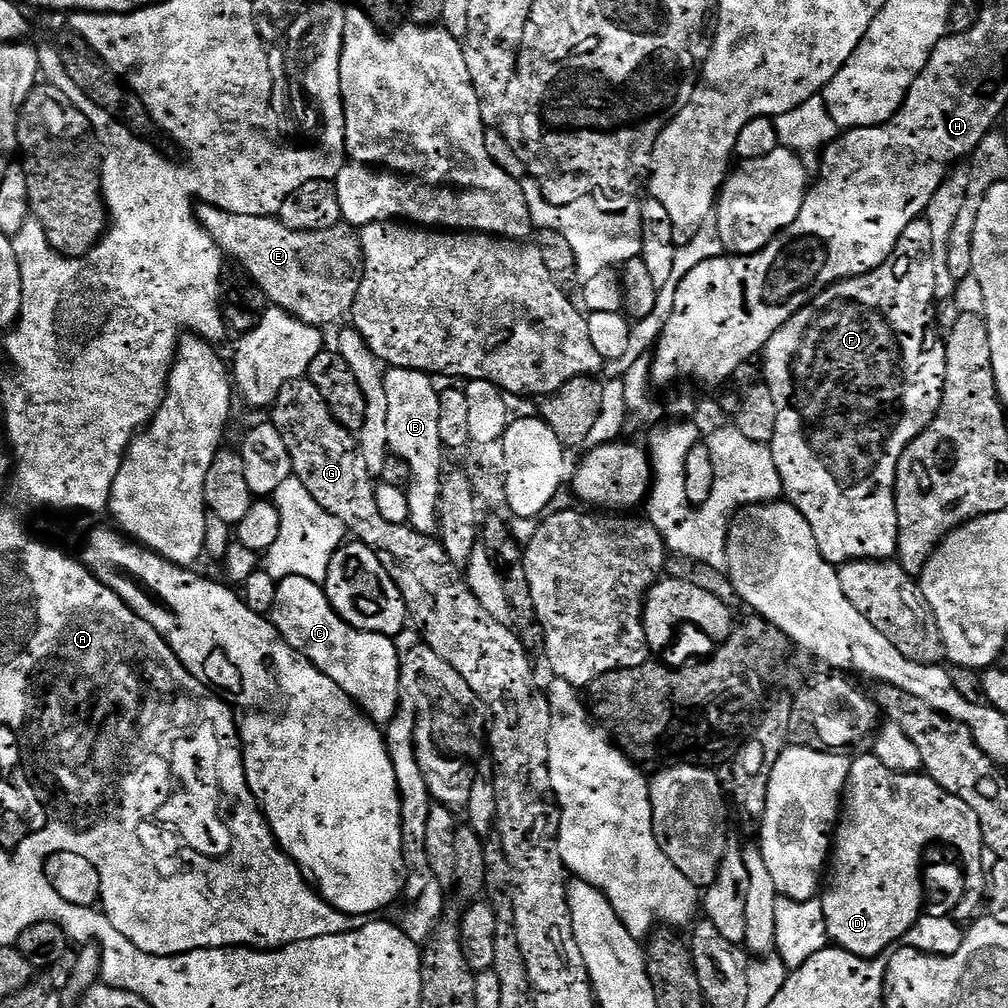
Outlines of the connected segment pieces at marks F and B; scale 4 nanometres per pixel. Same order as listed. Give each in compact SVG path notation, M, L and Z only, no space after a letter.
M921 218L910 222L910 226L902 230L902 238L894 246L890 258L882 262L882 266L849 280L839 280L837 284L824 289L806 307L799 308L764 346L762 382L768 388L770 398L776 406L774 438L770 445L772 465L776 468L776 473L780 475L780 481L784 487L783 499L792 504L798 514L802 514L822 558L830 565L849 564L852 560L891 561L897 555L896 542L899 530L896 526L895 474L892 473L892 468L896 465L896 456L900 456L904 444L908 444L908 440L916 436L916 428L930 426L930 422L936 417L936 411L942 402L944 393L946 350L944 340L936 337L938 332L934 327L934 305L937 303L934 294L935 285L930 228L927 219Z
M388 368L384 376L384 429L386 430L387 451L397 456L408 467L410 479L406 484L406 499L408 501L408 520L411 527L421 534L428 534L438 524L438 499L442 483L442 471L445 449L438 438L438 414L440 402L438 394L431 389L429 377L423 372L415 372L409 368Z

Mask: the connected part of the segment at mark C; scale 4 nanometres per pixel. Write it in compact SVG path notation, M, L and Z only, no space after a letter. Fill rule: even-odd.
M290 577L277 583L270 619L293 652L301 652L319 672L330 677L373 724L377 726L391 724L398 714L399 674L402 663L401 653L399 651L396 653L397 641L393 637L383 636L377 632L359 632L358 629L350 627L333 611L323 587L306 578Z

